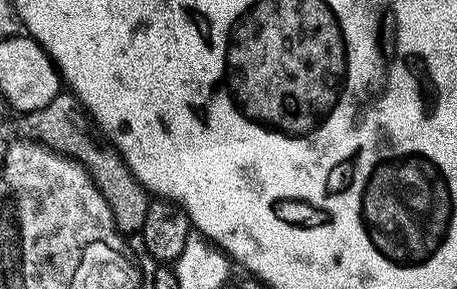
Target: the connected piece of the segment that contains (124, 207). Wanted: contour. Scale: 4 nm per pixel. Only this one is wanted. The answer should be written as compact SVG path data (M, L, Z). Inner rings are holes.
M61 91L60 95L54 98L54 102L50 102L50 106L42 106L42 110L23 113L19 120L19 135L23 139L36 140L63 156L77 160L92 175L92 180L98 186L102 198L106 198L114 214L120 232L139 233L141 226L146 222L150 193L147 188L140 185L138 178L128 169L128 163L120 157L119 152L108 143L107 139L98 135L92 113L85 108L78 97L73 96L71 91Z

